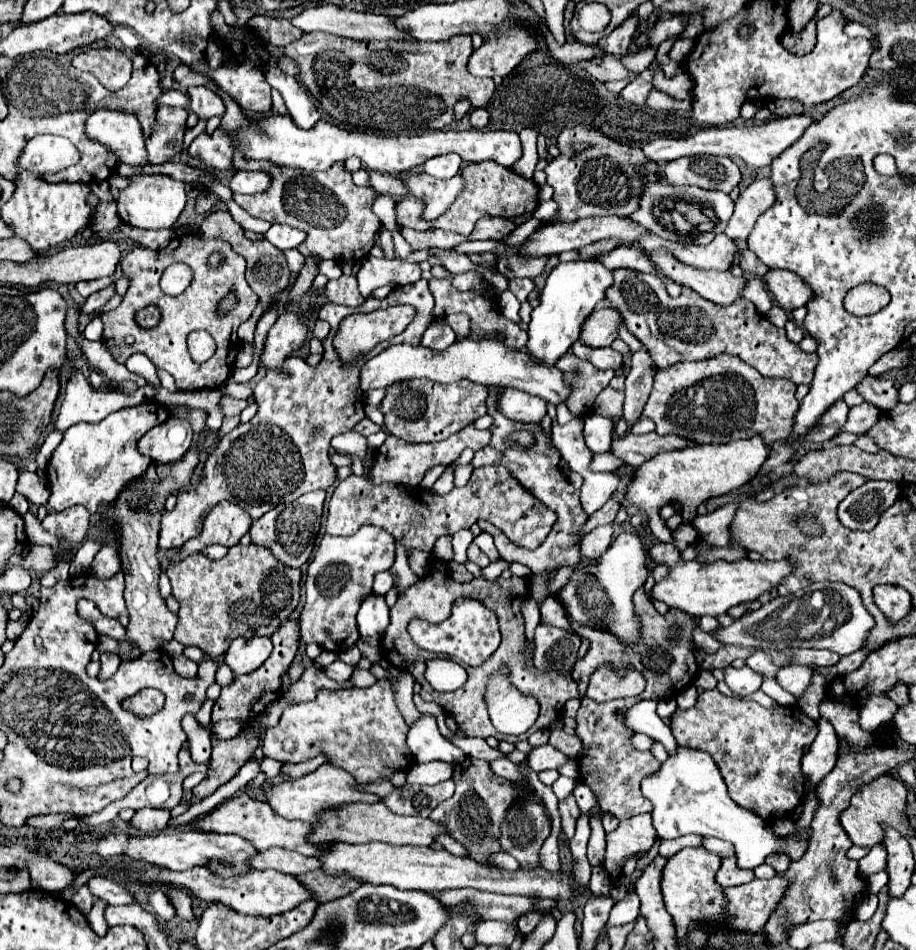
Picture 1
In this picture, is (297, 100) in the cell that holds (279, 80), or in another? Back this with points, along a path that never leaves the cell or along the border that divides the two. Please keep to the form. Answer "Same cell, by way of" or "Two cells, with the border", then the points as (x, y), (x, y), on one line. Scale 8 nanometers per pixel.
Same cell, by way of (289, 91)

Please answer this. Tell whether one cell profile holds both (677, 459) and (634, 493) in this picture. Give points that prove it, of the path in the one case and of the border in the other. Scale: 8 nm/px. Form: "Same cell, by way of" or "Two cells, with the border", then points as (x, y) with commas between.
Same cell, by way of (656, 470)

